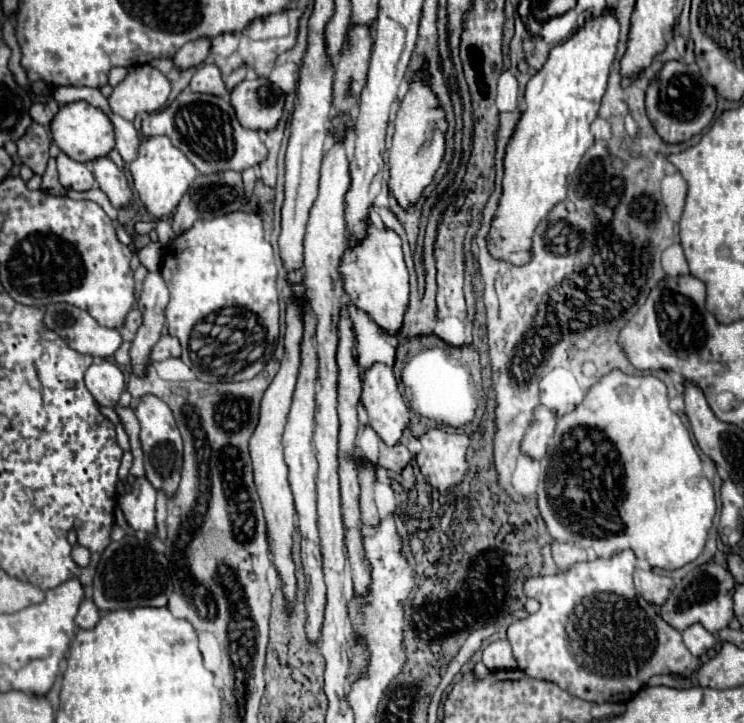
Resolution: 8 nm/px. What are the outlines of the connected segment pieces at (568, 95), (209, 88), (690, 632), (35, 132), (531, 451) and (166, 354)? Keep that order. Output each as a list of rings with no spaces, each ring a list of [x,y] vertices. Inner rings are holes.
[[[603,14],[591,22],[585,22],[585,26],[577,30],[567,42],[551,50],[543,68],[527,82],[527,88],[525,88],[527,106],[521,112],[521,118],[505,148],[503,192],[501,192],[501,200],[499,200],[495,218],[491,222],[491,230],[489,230],[489,244],[493,246],[489,254],[495,260],[503,260],[513,266],[525,266],[533,256],[531,244],[533,244],[535,228],[559,202],[565,200],[567,188],[575,176],[575,170],[583,154],[593,146],[593,140],[595,140],[591,134],[591,122],[597,118],[601,98],[607,90],[607,76],[615,60],[617,38],[619,38],[619,22],[615,16]]]
[[[215,64],[199,66],[197,72],[191,78],[189,88],[193,92],[203,92],[203,94],[213,94],[213,96],[225,96],[227,94],[221,72],[219,72],[219,68]]]
[[[693,624],[683,632],[683,642],[689,648],[689,652],[693,656],[701,656],[707,650],[711,650],[715,646],[715,636],[711,632],[707,632],[701,624]]]
[[[33,122],[29,132],[25,132],[25,136],[17,142],[21,162],[29,166],[35,174],[43,174],[49,160],[49,144],[51,136],[45,130],[45,126]]]
[[[537,406],[533,424],[527,428],[521,440],[521,452],[531,460],[541,460],[547,452],[547,442],[553,436],[555,424],[557,424],[555,414],[543,406]]]
[[[163,336],[159,338],[159,342],[153,346],[151,350],[151,360],[159,362],[159,360],[167,360],[167,358],[177,358],[181,354],[181,346],[179,340],[173,336]]]

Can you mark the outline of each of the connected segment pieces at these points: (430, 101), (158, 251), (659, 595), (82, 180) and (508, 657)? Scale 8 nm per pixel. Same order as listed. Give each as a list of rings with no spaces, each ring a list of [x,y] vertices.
[[[419,74],[411,82],[405,98],[399,102],[399,108],[393,120],[391,146],[389,146],[389,172],[391,172],[389,188],[403,208],[409,208],[413,202],[417,202],[421,198],[423,188],[433,182],[435,170],[439,168],[443,160],[445,128],[447,128],[445,112],[437,108],[435,94],[431,92],[425,78]]]
[[[151,242],[145,248],[141,248],[137,252],[141,264],[149,270],[149,272],[157,272],[159,264],[161,264],[161,254],[163,254],[163,246],[159,242]]]
[[[635,570],[633,574],[633,580],[635,580],[635,590],[641,598],[645,598],[647,602],[655,604],[655,606],[661,606],[665,604],[665,600],[669,598],[669,592],[673,590],[673,580],[667,578],[667,576],[661,576],[661,574],[655,574],[651,570]]]
[[[59,152],[57,156],[57,170],[59,170],[59,182],[65,188],[73,188],[73,190],[91,190],[95,186],[95,178],[89,170],[87,164],[71,160],[67,154]]]
[[[495,640],[487,644],[483,650],[483,664],[489,670],[509,670],[517,666],[507,640]]]

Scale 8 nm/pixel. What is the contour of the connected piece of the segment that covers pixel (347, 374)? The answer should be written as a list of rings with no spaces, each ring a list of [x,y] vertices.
[[[341,312],[339,322],[339,350],[337,350],[337,364],[339,364],[339,450],[341,454],[353,454],[353,442],[357,432],[357,402],[361,394],[359,382],[359,364],[353,354],[355,346],[355,332],[353,322],[347,312]]]

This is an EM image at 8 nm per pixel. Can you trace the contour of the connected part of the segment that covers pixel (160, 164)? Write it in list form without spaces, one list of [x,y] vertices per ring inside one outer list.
[[[153,136],[153,138],[141,142],[139,158],[129,164],[129,172],[133,176],[133,186],[143,202],[143,206],[147,208],[149,216],[153,216],[155,220],[173,214],[179,200],[183,198],[183,194],[187,192],[187,188],[191,186],[191,182],[197,176],[197,170],[193,168],[193,164],[189,164],[189,160],[185,160],[183,152],[177,152],[177,148],[173,148],[173,144],[169,144],[167,136]]]

